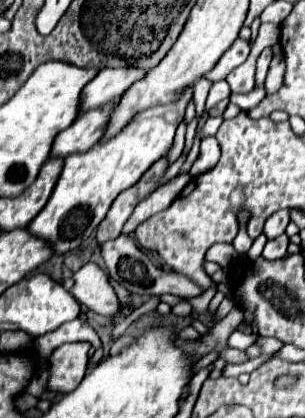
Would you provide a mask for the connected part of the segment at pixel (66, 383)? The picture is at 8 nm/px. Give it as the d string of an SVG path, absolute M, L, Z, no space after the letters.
M88 341L64 343L50 357L50 381L48 389L52 391L72 391L84 377L88 365Z

